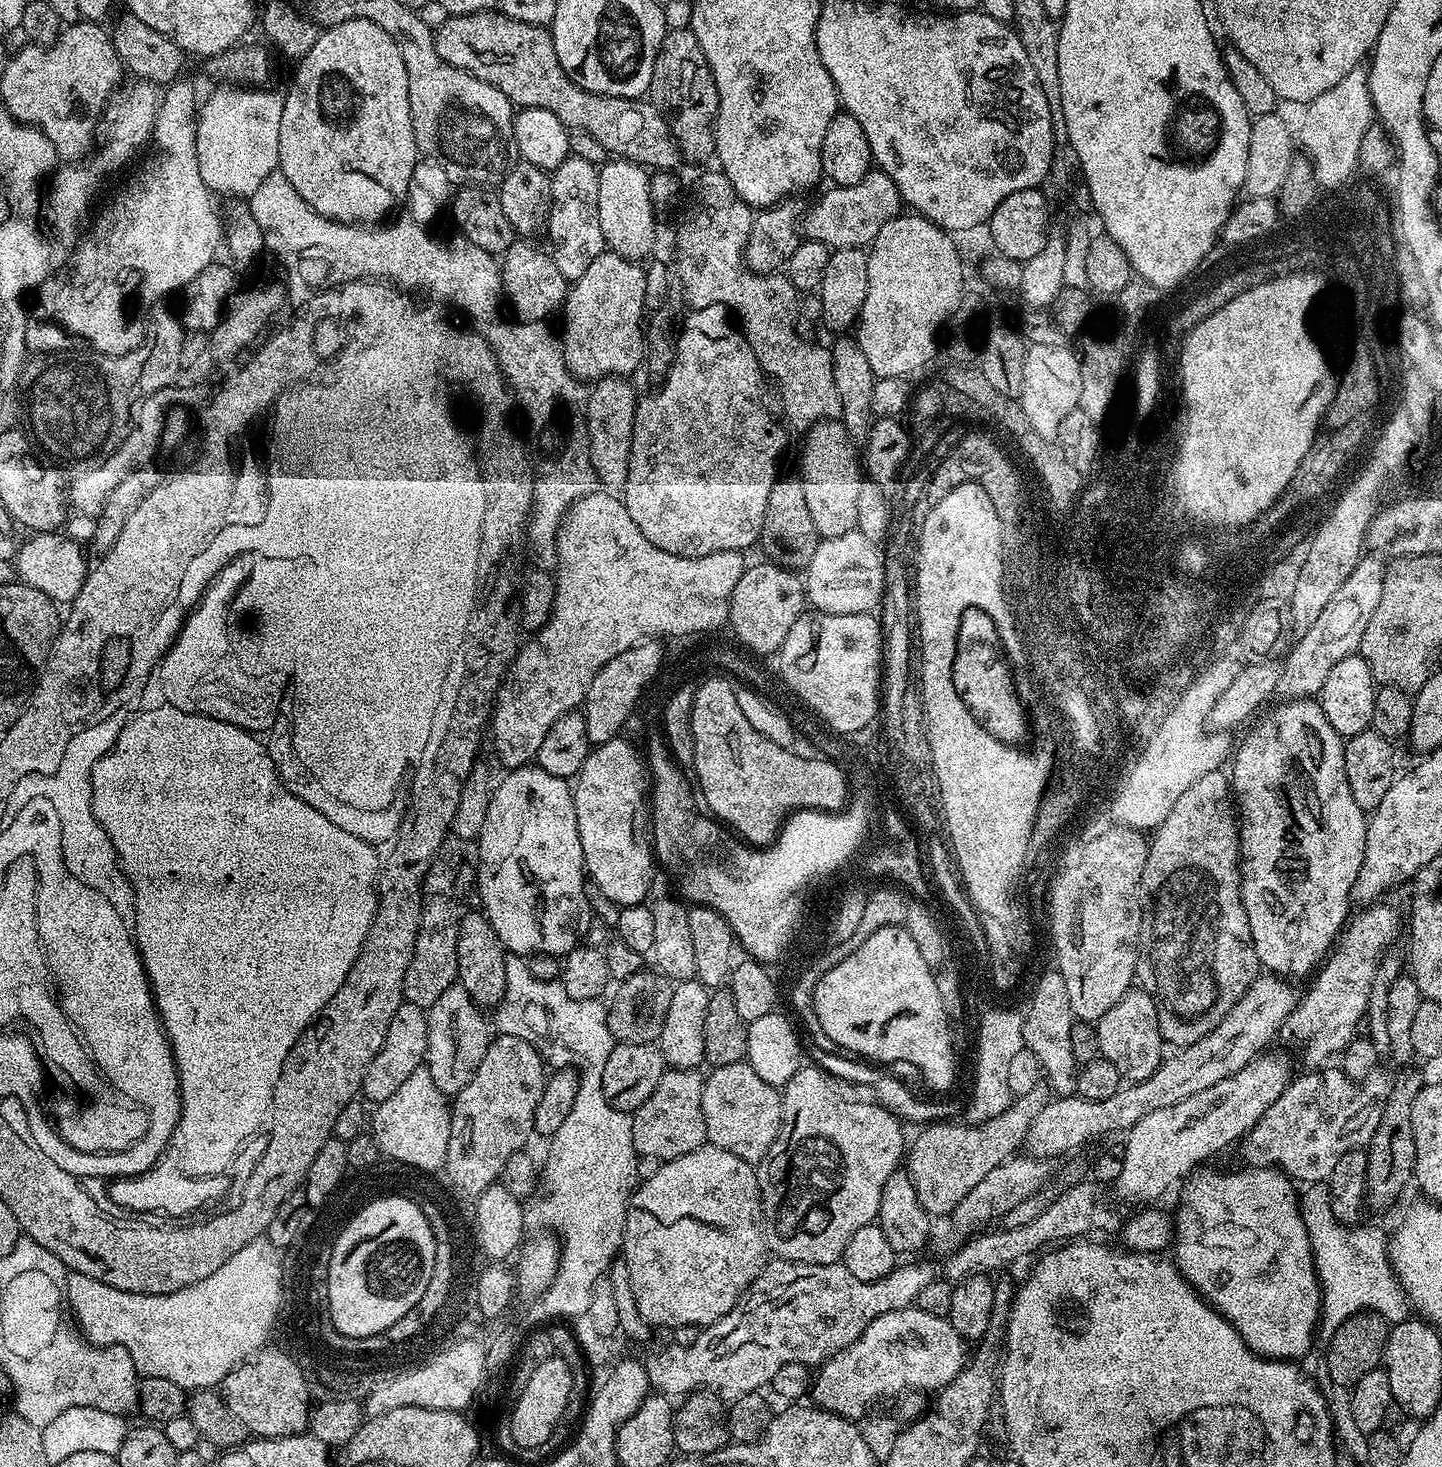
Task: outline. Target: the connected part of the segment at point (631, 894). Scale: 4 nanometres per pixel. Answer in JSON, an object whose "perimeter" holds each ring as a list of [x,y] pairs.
{"perimeter":[[[619,738],[595,745],[589,751],[579,776],[575,777],[572,797],[578,814],[578,838],[582,838],[582,854],[587,875],[600,887],[600,896],[610,898],[617,906],[643,904],[652,884],[654,848],[650,843],[650,812],[646,801],[650,796],[650,776],[645,761],[627,739]]]}

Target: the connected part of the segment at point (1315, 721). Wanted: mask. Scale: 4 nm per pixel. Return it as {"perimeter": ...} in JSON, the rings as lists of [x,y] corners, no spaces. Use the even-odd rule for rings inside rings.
{"perimeter":[[[1288,698],[1285,704],[1280,704],[1244,741],[1240,744],[1240,749],[1235,749],[1234,759],[1231,761],[1232,772],[1230,771],[1230,788],[1234,793],[1234,804],[1238,809],[1238,831],[1240,834],[1240,893],[1242,894],[1242,902],[1246,906],[1246,918],[1250,922],[1250,934],[1254,938],[1254,950],[1258,954],[1261,965],[1269,973],[1291,976],[1290,974],[1304,974],[1312,969],[1314,964],[1317,964],[1329,953],[1337,938],[1341,935],[1342,929],[1345,927],[1346,921],[1349,919],[1350,905],[1352,904],[1352,887],[1358,878],[1358,870],[1362,870],[1362,858],[1366,854],[1366,830],[1368,829],[1368,821],[1366,814],[1358,806],[1358,802],[1354,802],[1354,794],[1350,794],[1350,782],[1346,782],[1346,766],[1344,765],[1344,740],[1334,730],[1334,726],[1330,726],[1330,722],[1326,718],[1326,714],[1320,709],[1319,703],[1312,698]]]}

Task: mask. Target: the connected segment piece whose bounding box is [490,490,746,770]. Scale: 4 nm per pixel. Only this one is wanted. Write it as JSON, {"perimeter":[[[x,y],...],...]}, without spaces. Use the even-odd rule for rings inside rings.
{"perimeter":[[[589,491],[574,502],[575,511],[560,535],[561,562],[554,566],[556,594],[552,597],[552,613],[543,628],[531,637],[532,641],[517,651],[506,672],[508,681],[501,687],[494,704],[490,740],[492,736],[496,756],[508,770],[523,768],[535,761],[538,746],[542,746],[546,734],[550,734],[550,726],[554,726],[562,714],[575,712],[583,705],[594,678],[612,653],[620,652],[644,633],[705,629],[712,634],[715,628],[728,624],[734,586],[738,586],[746,567],[745,553],[719,552],[702,558],[667,556],[634,526],[619,495],[599,491]]]}

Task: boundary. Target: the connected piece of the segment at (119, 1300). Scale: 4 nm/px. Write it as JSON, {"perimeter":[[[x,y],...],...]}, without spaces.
{"perimeter":[[[261,1238],[242,1246],[234,1258],[226,1258],[210,1278],[202,1278],[189,1288],[178,1290],[174,1294],[162,1294],[161,1296],[147,1296],[146,1294],[134,1294],[126,1290],[118,1290],[114,1286],[106,1286],[106,1282],[98,1282],[98,1278],[90,1278],[86,1274],[78,1274],[74,1271],[68,1273],[68,1307],[72,1309],[72,1315],[85,1340],[91,1344],[117,1344],[122,1346],[134,1358],[134,1366],[141,1377],[153,1376],[154,1378],[166,1378],[170,1382],[178,1382],[185,1390],[212,1390],[217,1386],[223,1385],[223,1382],[234,1369],[236,1369],[243,1360],[250,1356],[255,1356],[264,1346],[260,1343],[263,1340],[265,1332],[268,1332],[268,1326],[272,1323],[273,1313],[276,1312],[276,1296],[280,1296],[279,1289],[286,1278],[286,1265],[280,1261],[282,1256],[281,1249],[275,1248],[268,1239]]]}

